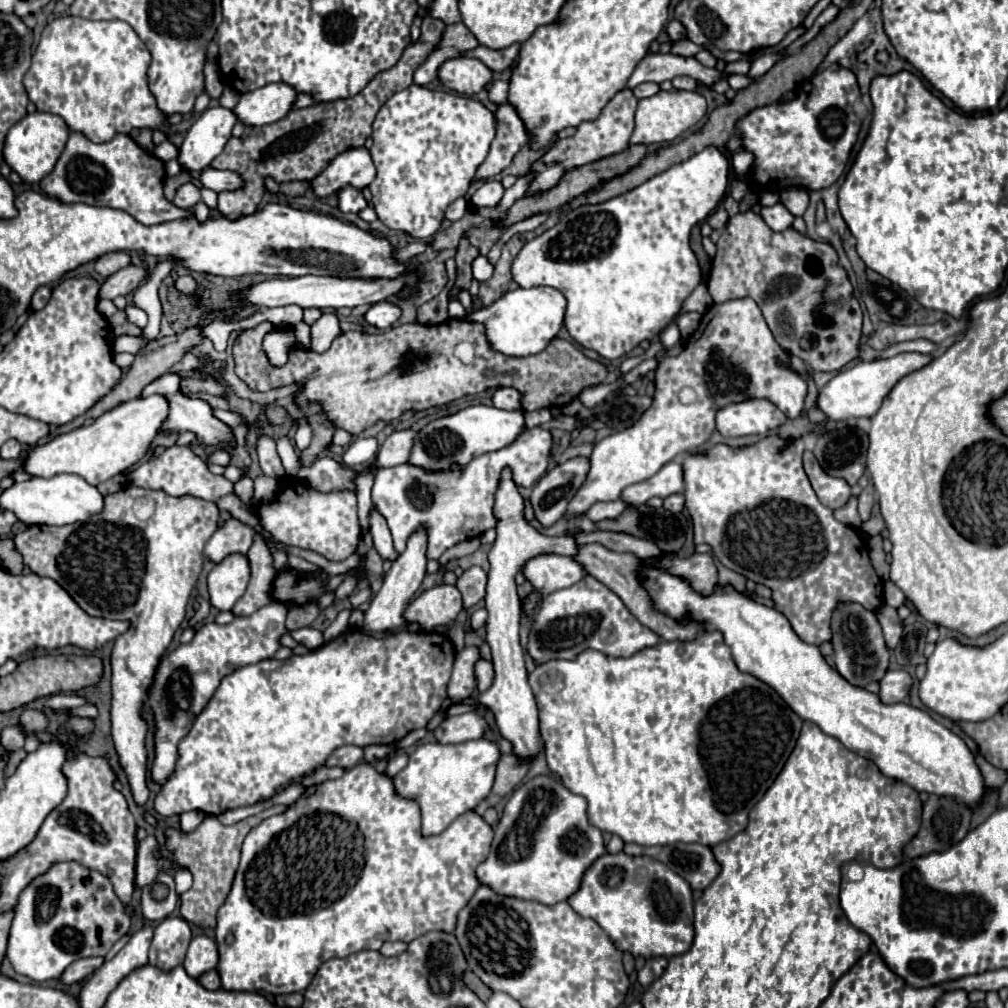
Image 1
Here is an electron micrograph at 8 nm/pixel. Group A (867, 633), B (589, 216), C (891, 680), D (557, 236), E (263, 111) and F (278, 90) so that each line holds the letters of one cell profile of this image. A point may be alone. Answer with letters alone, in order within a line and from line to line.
A
B D
C
E F

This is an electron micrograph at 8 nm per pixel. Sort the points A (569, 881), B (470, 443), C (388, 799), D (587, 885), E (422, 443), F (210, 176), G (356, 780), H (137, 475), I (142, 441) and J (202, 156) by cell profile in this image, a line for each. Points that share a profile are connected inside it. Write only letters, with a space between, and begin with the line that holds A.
A
B E
C G
D
F
H
I
J

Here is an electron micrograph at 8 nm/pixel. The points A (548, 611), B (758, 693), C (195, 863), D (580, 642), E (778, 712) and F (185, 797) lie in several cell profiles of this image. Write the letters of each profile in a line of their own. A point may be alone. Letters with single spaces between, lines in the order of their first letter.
A D
B E
C
F

